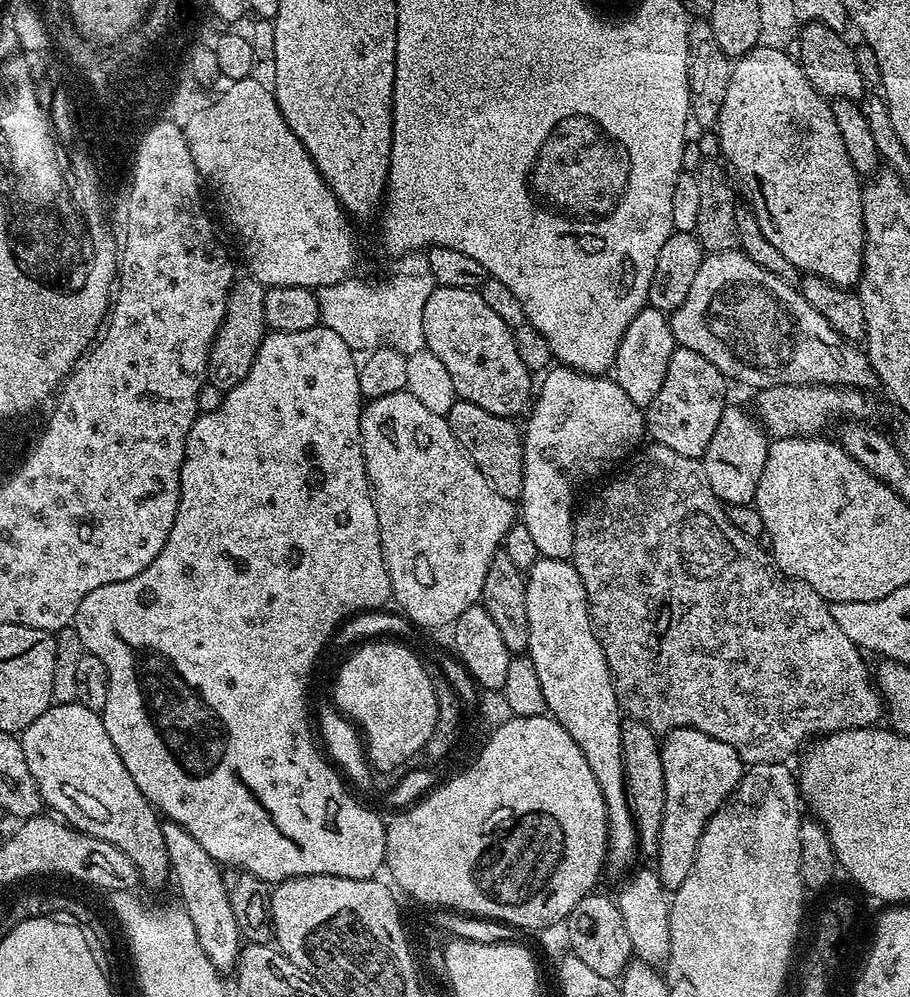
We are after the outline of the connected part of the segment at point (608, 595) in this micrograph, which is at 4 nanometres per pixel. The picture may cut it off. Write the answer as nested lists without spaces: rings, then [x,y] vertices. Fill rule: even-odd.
[[[655,442],[649,443],[649,448],[643,449],[644,457],[629,470],[625,476],[620,476],[617,480],[612,480],[584,509],[575,513],[574,519],[574,550],[570,557],[570,562],[578,570],[582,586],[586,590],[586,598],[588,599],[588,613],[592,615],[592,629],[598,638],[598,642],[602,646],[602,654],[606,654],[606,662],[608,669],[612,675],[612,685],[614,686],[614,694],[620,703],[620,711],[625,717],[633,720],[641,720],[646,726],[650,726],[658,734],[667,734],[674,728],[693,728],[694,730],[702,730],[702,734],[710,734],[712,738],[718,738],[718,742],[726,742],[726,746],[734,746],[734,750],[739,754],[740,759],[745,765],[751,766],[761,764],[762,762],[784,762],[792,756],[796,751],[799,753],[813,738],[819,738],[828,735],[830,732],[841,732],[842,730],[850,730],[851,728],[870,728],[877,723],[876,720],[885,715],[886,705],[880,699],[880,691],[877,690],[874,683],[873,673],[870,671],[870,664],[864,661],[865,653],[856,646],[850,638],[846,638],[845,632],[841,631],[841,627],[834,622],[834,617],[829,608],[829,601],[823,600],[819,594],[811,588],[806,582],[801,580],[793,580],[781,572],[776,561],[772,558],[772,553],[767,547],[759,548],[761,545],[755,540],[746,538],[746,534],[734,530],[734,526],[730,526],[730,518],[726,518],[724,513],[725,505],[714,494],[714,490],[710,490],[710,482],[706,482],[706,470],[700,460],[694,458],[686,458],[686,454],[677,454],[675,450],[670,450],[670,446],[662,446]]]

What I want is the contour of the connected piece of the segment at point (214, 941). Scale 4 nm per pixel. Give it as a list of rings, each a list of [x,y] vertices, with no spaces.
[[[171,822],[162,823],[162,838],[166,838],[166,854],[171,879],[176,880],[176,888],[180,891],[179,903],[190,914],[190,922],[194,922],[194,930],[198,934],[198,942],[202,950],[210,958],[217,972],[231,973],[240,958],[242,937],[238,930],[238,922],[234,922],[234,913],[230,910],[230,901],[226,898],[226,882],[221,865],[216,863],[198,842],[194,842],[188,831]]]

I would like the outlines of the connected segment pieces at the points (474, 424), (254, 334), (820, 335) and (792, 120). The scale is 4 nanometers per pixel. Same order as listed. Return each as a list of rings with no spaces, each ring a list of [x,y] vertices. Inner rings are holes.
[[[459,398],[446,411],[446,419],[458,446],[478,466],[482,478],[502,494],[502,498],[519,501],[524,489],[524,437],[521,429],[516,428],[517,421],[507,416],[490,414],[490,410],[482,410],[482,406],[474,406],[474,402],[466,402]]]
[[[244,274],[233,283],[228,292],[228,305],[218,334],[212,343],[208,355],[207,383],[218,386],[224,393],[230,391],[254,366],[258,346],[264,341],[268,323],[266,322],[266,302],[264,301],[265,285],[260,284],[250,274]],[[244,276],[244,277],[243,277]]]
[[[739,250],[707,253],[686,300],[672,311],[670,319],[679,347],[698,350],[729,381],[749,384],[752,390],[779,384],[834,384],[872,390],[878,384],[863,347],[842,338],[806,302],[799,287],[762,270]]]
[[[759,46],[751,48],[747,54],[739,57],[733,63],[730,74],[730,86],[726,86],[726,99],[722,102],[722,110],[718,114],[718,122],[714,131],[720,136],[720,156],[730,165],[731,171],[736,171],[739,191],[743,199],[750,205],[752,212],[758,218],[758,226],[762,226],[762,234],[770,238],[770,243],[785,258],[790,258],[794,267],[801,273],[821,276],[840,288],[855,289],[860,283],[860,271],[864,268],[864,219],[862,218],[862,177],[854,170],[854,162],[850,162],[850,154],[846,154],[846,145],[842,143],[842,133],[838,130],[838,122],[834,122],[832,105],[806,78],[800,68],[799,59],[782,49],[768,49]]]

